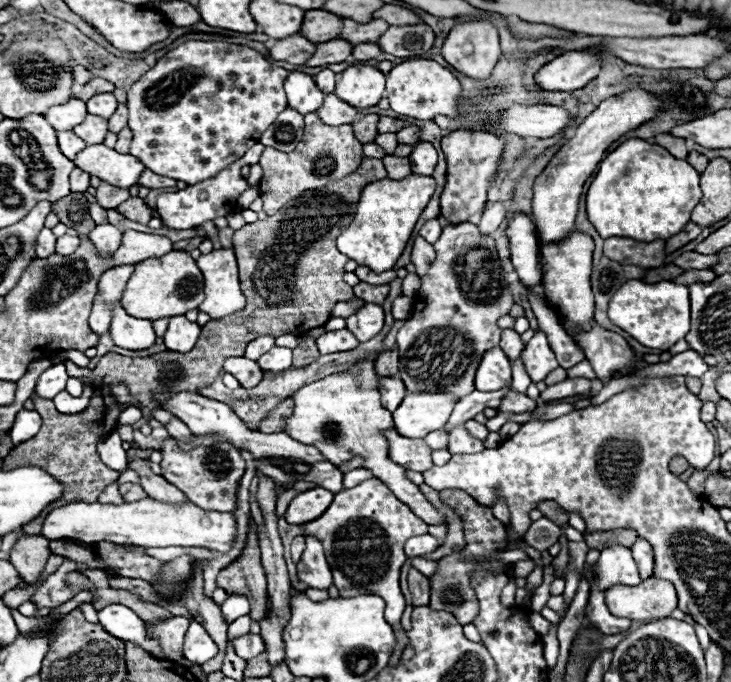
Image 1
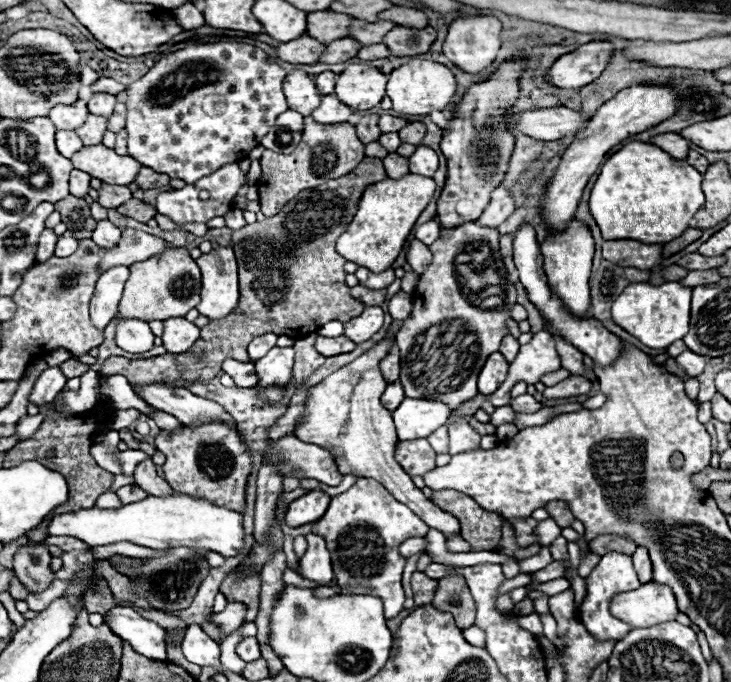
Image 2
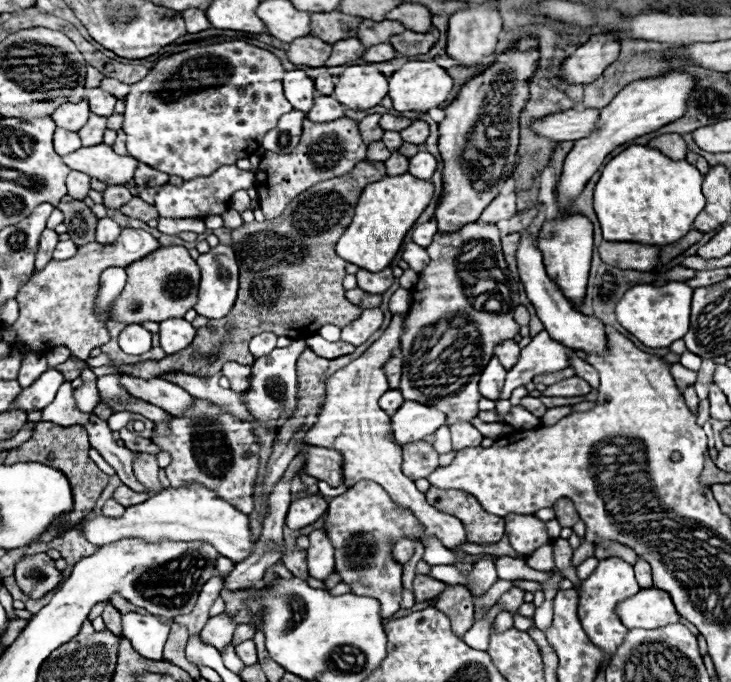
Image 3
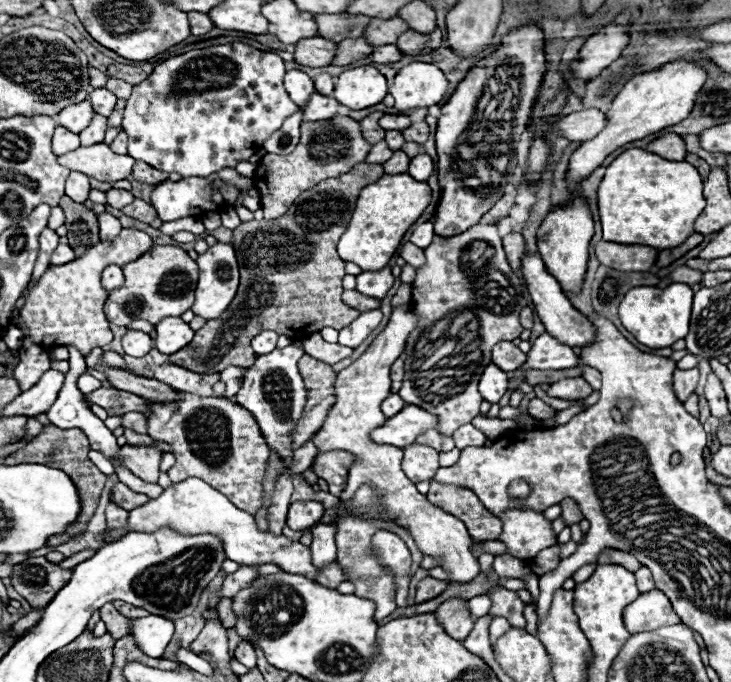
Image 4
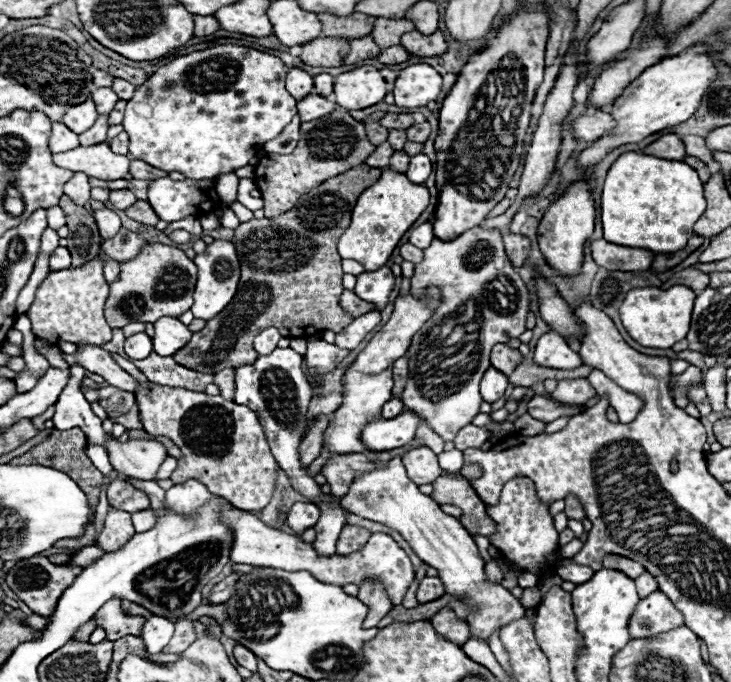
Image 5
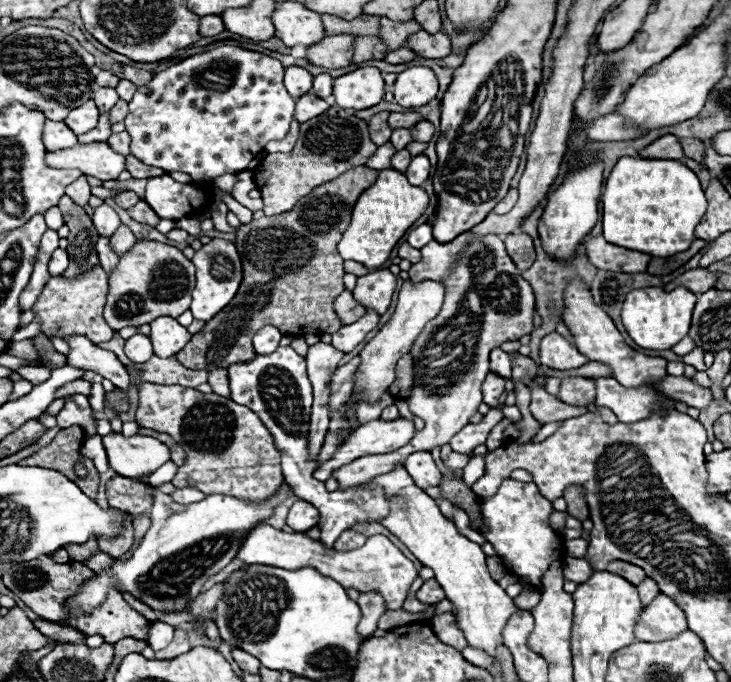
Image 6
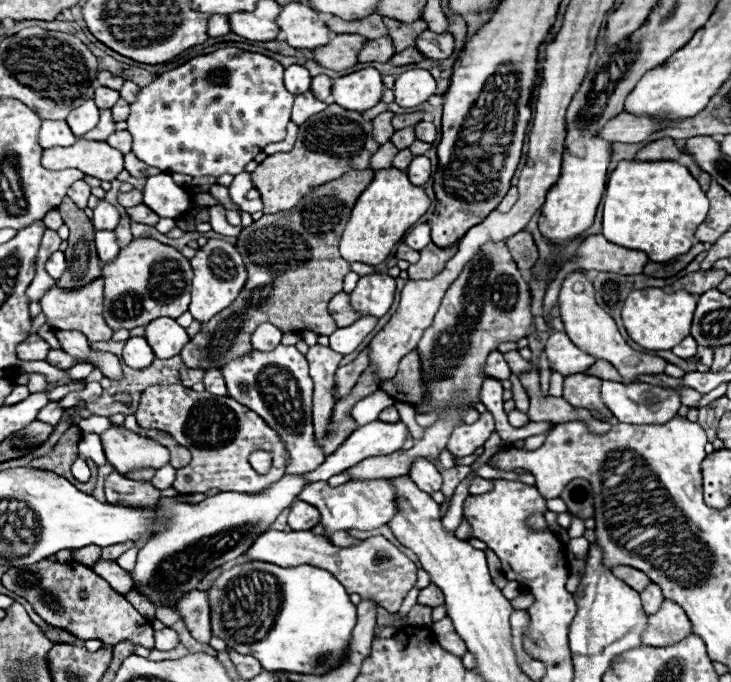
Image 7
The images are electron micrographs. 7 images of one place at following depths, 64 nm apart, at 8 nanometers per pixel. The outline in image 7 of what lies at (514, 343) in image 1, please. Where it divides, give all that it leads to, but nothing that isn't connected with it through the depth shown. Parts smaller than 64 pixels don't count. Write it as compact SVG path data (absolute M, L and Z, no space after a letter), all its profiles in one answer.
M494 350L484 366L484 376L486 378L498 378L498 380L508 380L510 378L510 368L502 356L502 352Z

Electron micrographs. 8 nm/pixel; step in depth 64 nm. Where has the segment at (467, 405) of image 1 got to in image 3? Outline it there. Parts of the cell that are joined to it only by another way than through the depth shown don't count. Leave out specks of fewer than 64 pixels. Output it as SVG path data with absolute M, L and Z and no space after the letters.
M546 330L536 334L532 338L532 342L520 352L518 364L508 370L500 400L506 400L514 388L528 384L532 380L532 376L536 376L536 374L558 372L558 370L568 368L570 366L568 354L570 354L570 350L564 344L552 340Z

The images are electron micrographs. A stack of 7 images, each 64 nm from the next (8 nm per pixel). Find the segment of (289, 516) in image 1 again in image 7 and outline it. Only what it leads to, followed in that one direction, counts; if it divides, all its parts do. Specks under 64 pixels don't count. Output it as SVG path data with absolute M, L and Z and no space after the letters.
M296 500L292 504L288 516L288 526L292 530L312 530L318 522L320 522L320 512L314 506L304 504L302 500Z

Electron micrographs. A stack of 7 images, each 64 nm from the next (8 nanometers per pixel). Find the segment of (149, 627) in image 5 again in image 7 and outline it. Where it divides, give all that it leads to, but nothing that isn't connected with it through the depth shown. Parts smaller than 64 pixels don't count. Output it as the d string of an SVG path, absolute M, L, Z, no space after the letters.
M172 628L158 630L158 632L154 634L154 638L156 638L156 650L166 652L166 650L174 650L174 648L178 646L178 634L176 634L176 630L172 630Z

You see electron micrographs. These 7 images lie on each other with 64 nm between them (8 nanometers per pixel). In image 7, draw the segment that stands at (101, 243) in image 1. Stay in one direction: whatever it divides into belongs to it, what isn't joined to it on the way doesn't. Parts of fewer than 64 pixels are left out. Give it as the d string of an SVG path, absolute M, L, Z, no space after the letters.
M100 200L98 206L94 208L94 218L92 218L94 228L96 230L114 230L118 220L120 220L120 214L118 214L116 206L112 206L106 200Z

